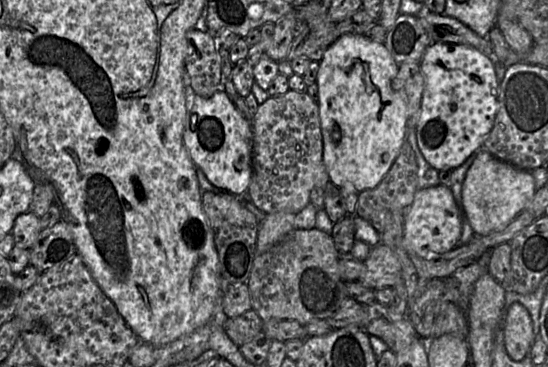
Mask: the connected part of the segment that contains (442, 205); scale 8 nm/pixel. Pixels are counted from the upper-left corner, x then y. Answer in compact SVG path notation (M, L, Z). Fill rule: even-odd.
M437 185L418 189L404 218L404 247L424 260L432 259L458 246L461 234L462 217L451 188Z

